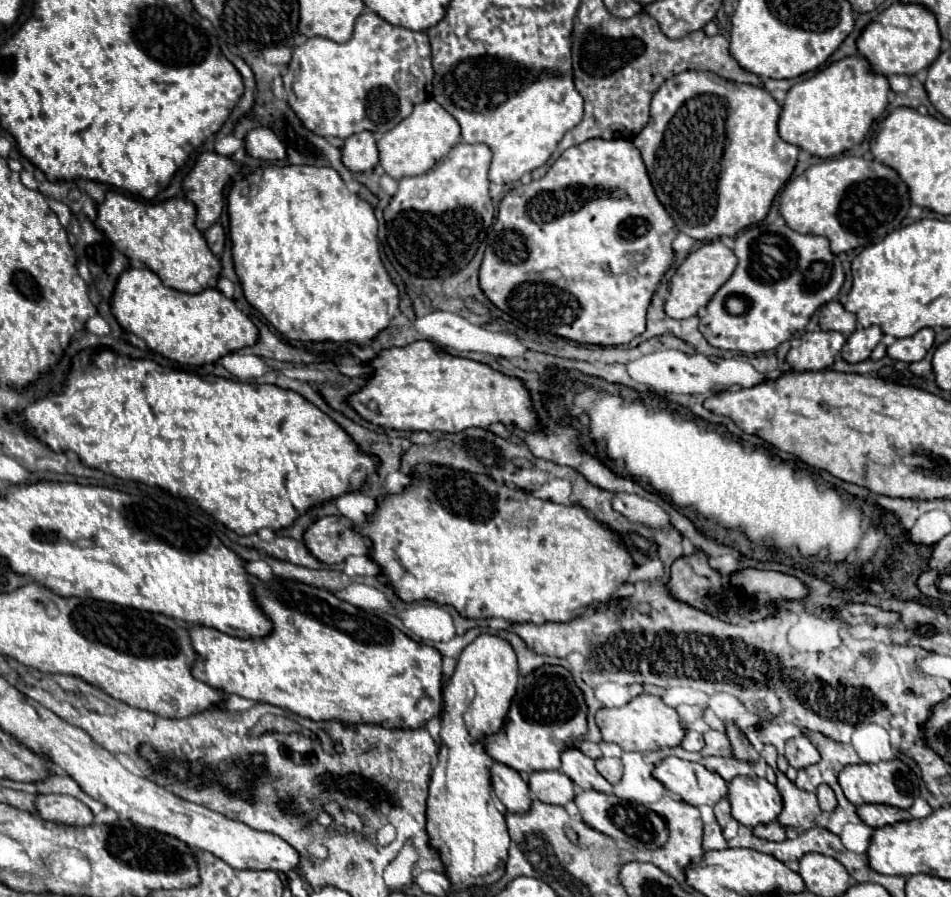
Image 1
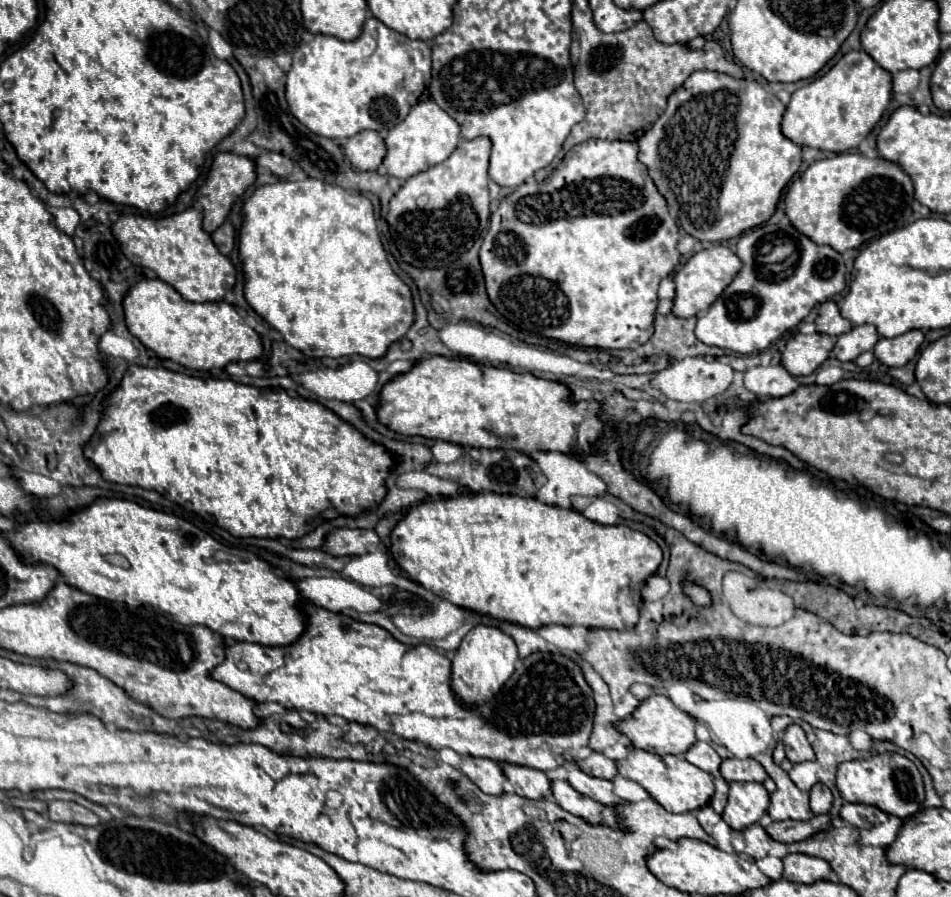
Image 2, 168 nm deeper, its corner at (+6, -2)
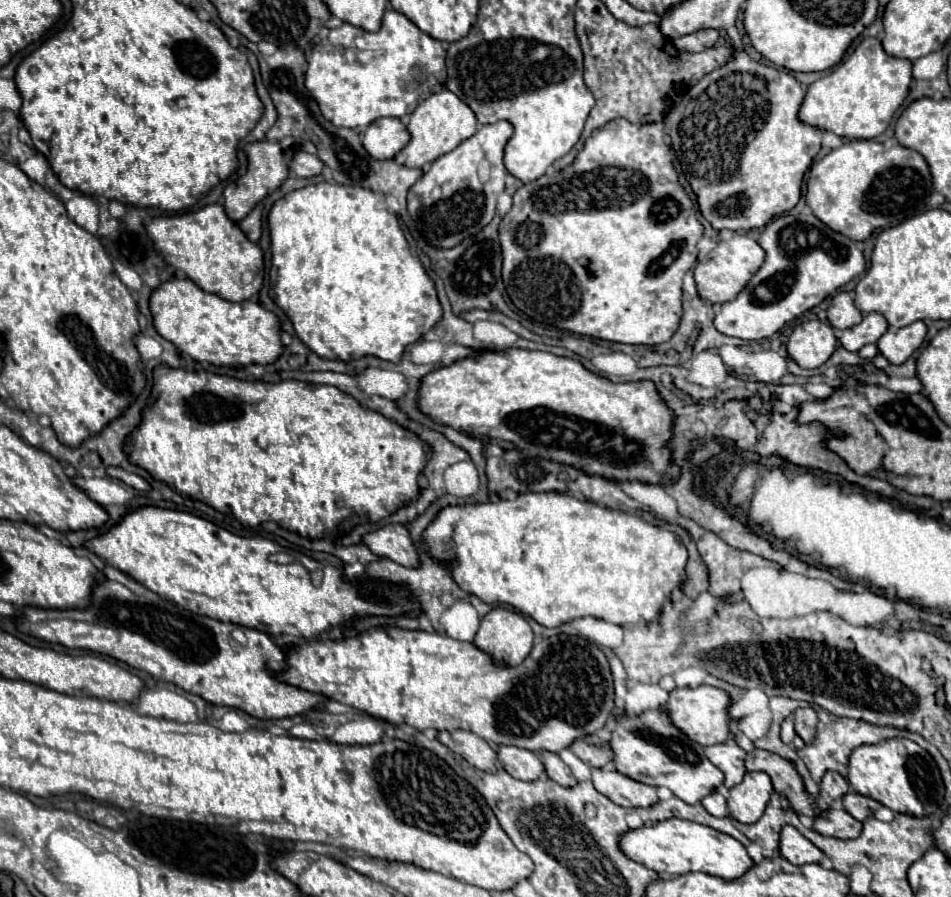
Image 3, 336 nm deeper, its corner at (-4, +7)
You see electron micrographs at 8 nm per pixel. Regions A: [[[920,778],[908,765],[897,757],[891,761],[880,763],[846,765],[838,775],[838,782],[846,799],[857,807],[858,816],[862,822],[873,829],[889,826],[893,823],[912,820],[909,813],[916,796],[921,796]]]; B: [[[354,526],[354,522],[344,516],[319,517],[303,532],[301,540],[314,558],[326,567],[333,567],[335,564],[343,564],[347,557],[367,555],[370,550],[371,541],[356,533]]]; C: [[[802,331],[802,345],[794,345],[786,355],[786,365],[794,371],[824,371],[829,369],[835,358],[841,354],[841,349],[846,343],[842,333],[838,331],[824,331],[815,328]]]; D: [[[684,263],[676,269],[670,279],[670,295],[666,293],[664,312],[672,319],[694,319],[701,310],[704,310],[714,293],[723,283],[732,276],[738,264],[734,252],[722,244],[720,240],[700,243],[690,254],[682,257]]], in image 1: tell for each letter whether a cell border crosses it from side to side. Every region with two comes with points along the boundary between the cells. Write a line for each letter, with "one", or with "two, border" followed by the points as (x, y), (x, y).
A: two, border (857, 808), (864, 803), (882, 803), (907, 810)
B: one
C: one
D: one

